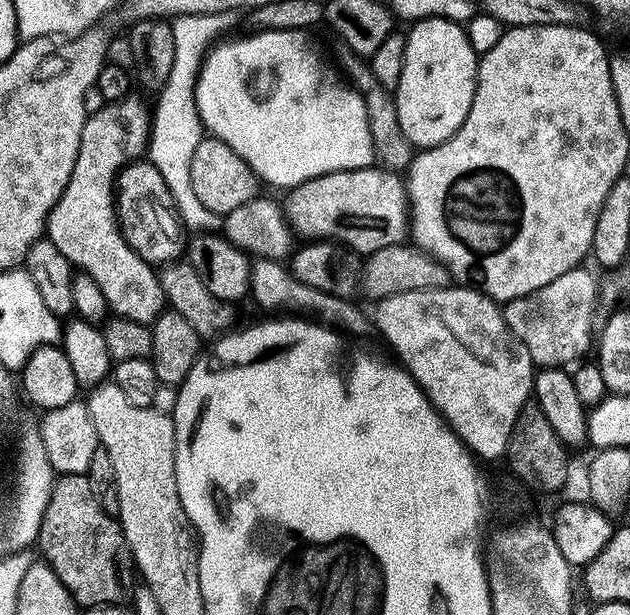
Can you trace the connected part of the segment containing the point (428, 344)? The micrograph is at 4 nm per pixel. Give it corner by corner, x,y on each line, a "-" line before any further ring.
451,286
448,288
412,290
408,294
392,294
388,298
377,301
375,308
378,309
375,312
373,310
372,319
377,335
382,335
390,343
390,348
399,356
395,357
400,361
402,367
422,387
422,391
426,393
428,399
434,404
434,409
448,421
456,435
462,439
462,443
470,449
475,457
481,458
483,461
485,461
484,459
494,460
497,456
499,458
505,457
506,447
510,445
510,439
512,438
512,430
516,426
516,418
520,414
522,407
531,399
536,365
534,359
528,354
528,350
522,344
516,343
514,337
510,335
510,327
504,322
499,301
492,299
491,296
485,296
483,292
479,292
473,286

